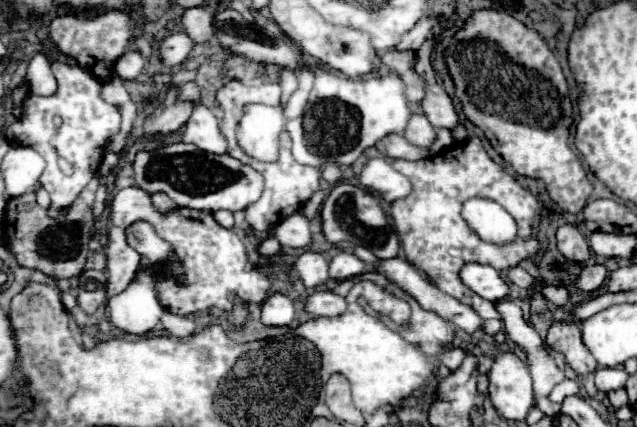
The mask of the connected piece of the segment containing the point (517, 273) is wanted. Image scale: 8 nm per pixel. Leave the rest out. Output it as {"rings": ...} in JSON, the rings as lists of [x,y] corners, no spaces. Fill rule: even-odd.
{"rings":[[[514,267],[510,269],[508,273],[508,281],[518,285],[518,287],[530,287],[530,285],[536,285],[536,281],[540,281],[538,277],[532,277],[528,271],[524,271],[522,267]]]}

